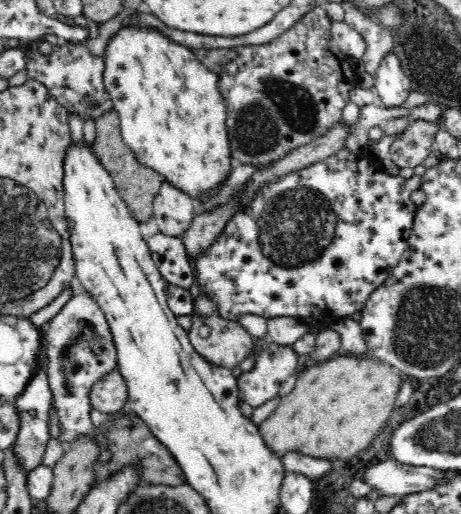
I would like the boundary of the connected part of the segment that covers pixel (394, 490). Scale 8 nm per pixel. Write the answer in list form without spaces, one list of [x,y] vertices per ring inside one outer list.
[[[394,458],[377,461],[361,476],[379,496],[404,496],[433,488],[445,478],[445,471],[416,467],[397,462]]]

